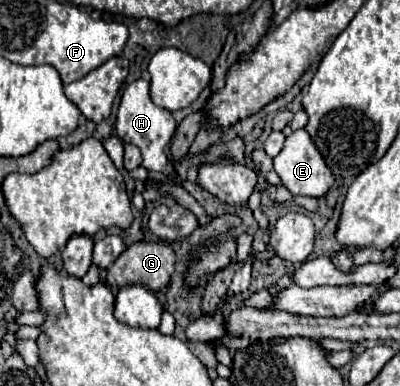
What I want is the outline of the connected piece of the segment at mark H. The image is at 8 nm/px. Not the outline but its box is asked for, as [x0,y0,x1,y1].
[115,80,175,174]

